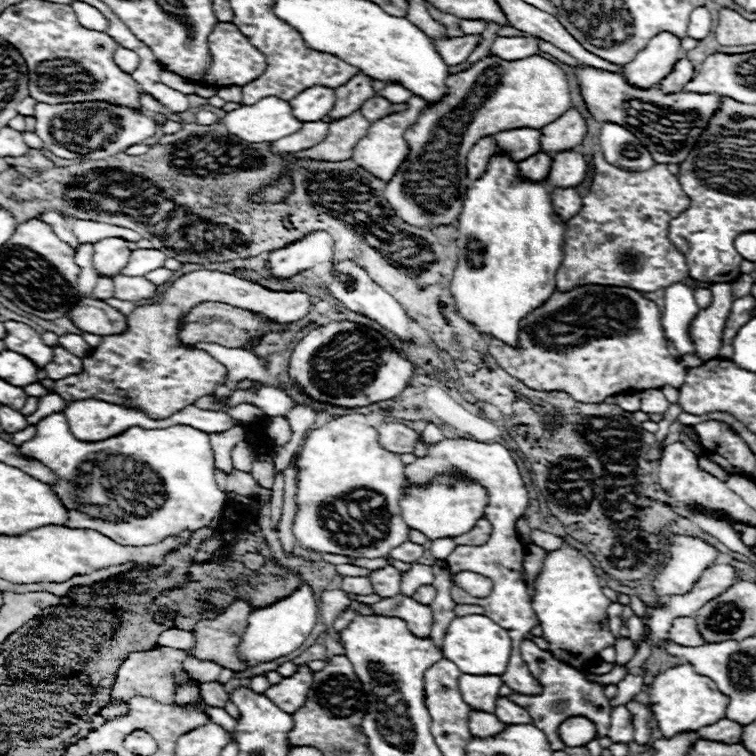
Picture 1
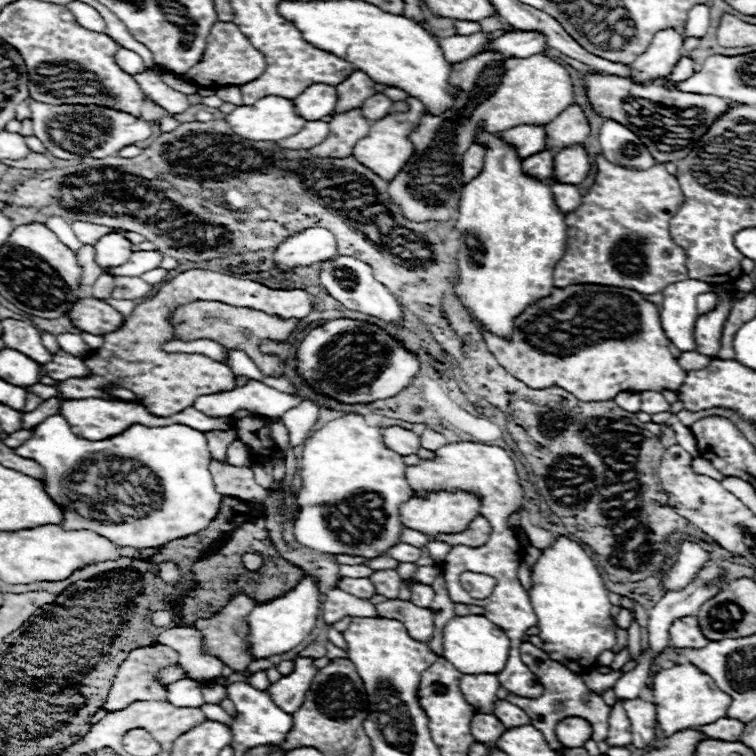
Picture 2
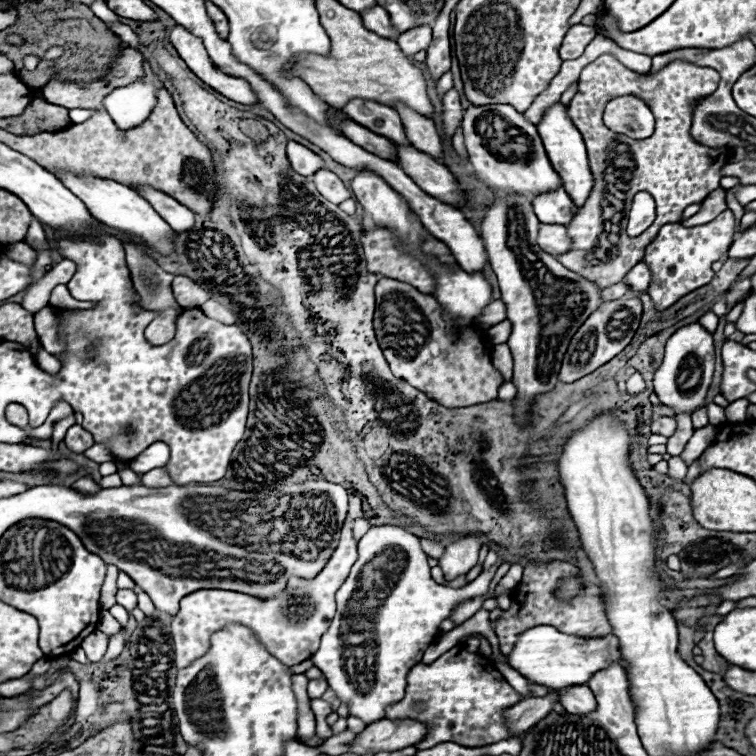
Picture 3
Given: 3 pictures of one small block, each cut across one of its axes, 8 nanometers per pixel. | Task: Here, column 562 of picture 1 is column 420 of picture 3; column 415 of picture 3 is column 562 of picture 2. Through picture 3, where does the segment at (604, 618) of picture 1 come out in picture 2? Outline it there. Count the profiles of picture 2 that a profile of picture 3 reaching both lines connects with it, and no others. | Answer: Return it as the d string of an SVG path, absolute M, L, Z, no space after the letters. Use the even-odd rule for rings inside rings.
M556 536L556 542L542 550L538 562L532 568L532 590L528 592L532 608L538 616L538 628L540 628L540 638L544 642L542 650L562 666L566 666L574 674L582 674L588 668L594 666L598 656L604 650L610 650L616 644L616 626L612 620L612 604L608 600L608 588L604 586L604 580L594 564L594 560L586 554L586 550L570 540L568 536Z

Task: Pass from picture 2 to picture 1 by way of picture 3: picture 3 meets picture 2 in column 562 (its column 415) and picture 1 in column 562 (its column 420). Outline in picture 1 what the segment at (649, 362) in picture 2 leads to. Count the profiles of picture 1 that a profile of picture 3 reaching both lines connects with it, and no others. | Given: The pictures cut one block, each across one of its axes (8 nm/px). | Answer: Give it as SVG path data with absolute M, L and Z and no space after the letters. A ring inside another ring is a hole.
M588 286L588 288L574 288L572 292L554 292L552 294L552 300L548 300L548 304L536 308L526 320L522 320L522 330L520 330L520 344L522 348L512 348L500 340L492 340L490 342L490 348L488 352L492 354L492 358L500 364L500 368L504 368L510 376L522 380L528 388L532 390L538 390L538 392L552 392L552 390L560 390L560 392L566 392L570 394L574 400L578 402L602 402L606 396L614 396L614 394L620 394L620 392L626 392L626 390L648 390L648 388L662 388L664 384L670 384L674 388L680 388L684 384L684 378L686 378L686 368L676 362L672 358L672 354L668 352L668 346L666 346L666 338L664 338L664 330L662 330L662 324L660 324L660 310L656 306L656 302L644 298L640 292L632 292L630 288L596 288L596 286Z

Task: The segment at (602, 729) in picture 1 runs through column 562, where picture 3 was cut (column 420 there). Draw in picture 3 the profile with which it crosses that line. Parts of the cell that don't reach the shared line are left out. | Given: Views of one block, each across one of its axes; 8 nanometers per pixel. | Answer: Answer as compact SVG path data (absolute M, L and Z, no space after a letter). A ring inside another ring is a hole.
M458 644L432 664L420 662L410 670L406 696L400 702L388 706L386 718L414 718L428 724L430 732L420 744L416 744L418 750L432 748L446 740L478 748L510 738L502 712L514 706L518 700L520 694L504 680L488 656L480 652L468 652L464 644Z

